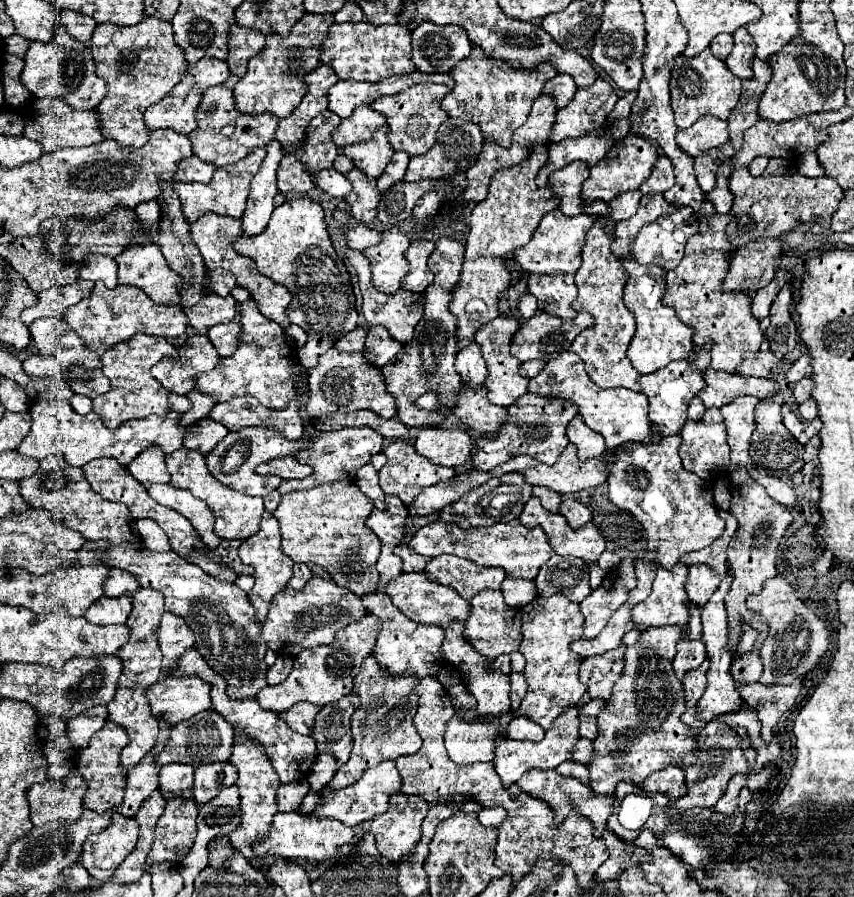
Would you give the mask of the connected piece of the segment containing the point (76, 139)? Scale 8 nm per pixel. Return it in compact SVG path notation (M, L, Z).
M37 99L25 117L25 129L21 133L27 139L41 143L43 153L53 153L63 147L87 147L101 143L101 127L97 125L97 111L73 111L57 99Z

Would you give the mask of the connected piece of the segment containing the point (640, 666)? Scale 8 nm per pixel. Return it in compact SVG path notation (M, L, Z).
M651 627L643 631L639 641L625 649L625 667L623 673L613 689L611 699L607 701L605 709L597 715L597 739L593 741L593 759L587 763L589 769L589 785L591 791L613 795L615 785L619 781L631 781L633 785L643 783L651 773L665 769L667 765L685 765L693 763L697 757L697 745L689 739L689 727L681 723L683 713L683 685L675 677L673 659L675 659L675 645L681 639L681 627Z

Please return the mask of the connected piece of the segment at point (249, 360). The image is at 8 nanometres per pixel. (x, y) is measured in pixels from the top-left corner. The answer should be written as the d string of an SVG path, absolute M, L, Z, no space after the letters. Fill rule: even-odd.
M253 301L241 303L239 315L241 333L237 351L229 357L221 357L213 371L197 375L193 389L211 395L215 403L225 403L239 395L251 395L259 399L263 407L281 411L295 397L293 367L297 365L297 349L285 339L285 333L281 327L277 327L277 323L269 323L269 319L265 319L261 311L257 311L257 305Z

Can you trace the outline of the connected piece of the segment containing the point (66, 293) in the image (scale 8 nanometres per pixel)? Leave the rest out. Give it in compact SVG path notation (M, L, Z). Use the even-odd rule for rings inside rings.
M75 281L71 285L65 285L65 287L53 287L53 289L47 289L43 293L39 293L39 303L25 309L21 319L31 325L35 319L39 317L63 317L65 311L79 303L81 299L89 297L91 295L91 289L93 289L93 283L85 283L85 281Z

